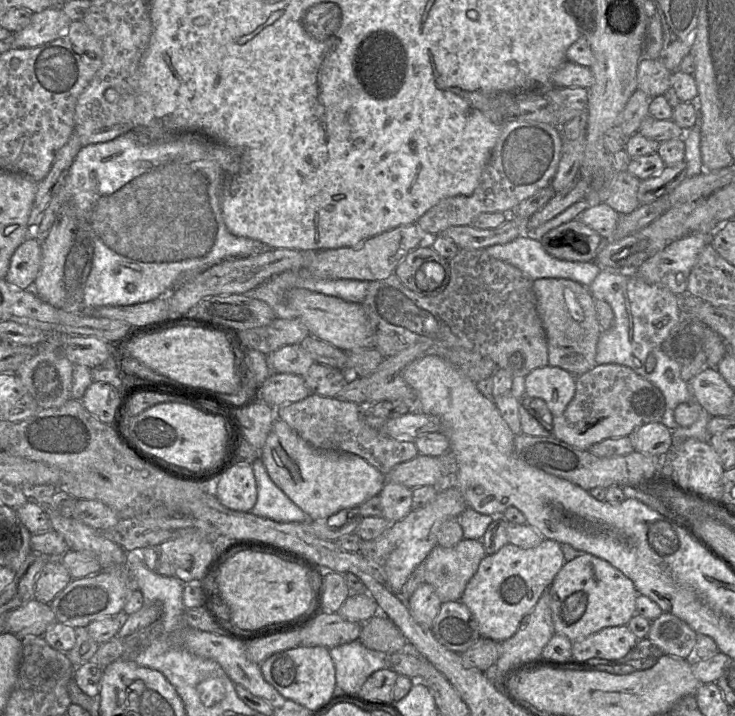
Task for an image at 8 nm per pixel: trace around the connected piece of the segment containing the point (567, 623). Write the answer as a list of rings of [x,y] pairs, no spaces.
[[[583,553],[565,562],[548,587],[548,592],[555,633],[566,636],[572,642],[581,640],[605,627],[627,625],[636,613],[636,597],[639,594],[631,579],[606,560],[589,553]]]

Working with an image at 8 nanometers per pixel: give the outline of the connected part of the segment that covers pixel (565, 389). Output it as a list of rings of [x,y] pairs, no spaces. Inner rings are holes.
[[[555,366],[532,370],[525,376],[525,396],[545,401],[554,416],[561,415],[576,392],[576,376]]]

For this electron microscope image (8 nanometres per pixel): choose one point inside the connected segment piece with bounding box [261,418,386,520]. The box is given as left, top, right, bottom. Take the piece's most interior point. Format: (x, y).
(321, 482)

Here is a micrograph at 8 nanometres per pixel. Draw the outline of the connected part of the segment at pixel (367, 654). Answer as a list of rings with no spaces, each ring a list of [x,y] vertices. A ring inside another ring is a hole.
[[[358,639],[329,649],[335,666],[336,687],[359,692],[375,671],[388,667],[388,655],[366,648]]]

